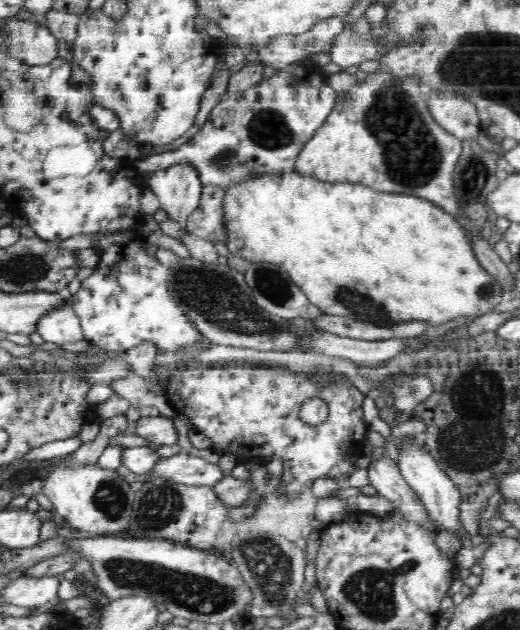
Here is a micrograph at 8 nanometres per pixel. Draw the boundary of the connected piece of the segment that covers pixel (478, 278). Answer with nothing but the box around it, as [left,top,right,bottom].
[220,169,504,326]

